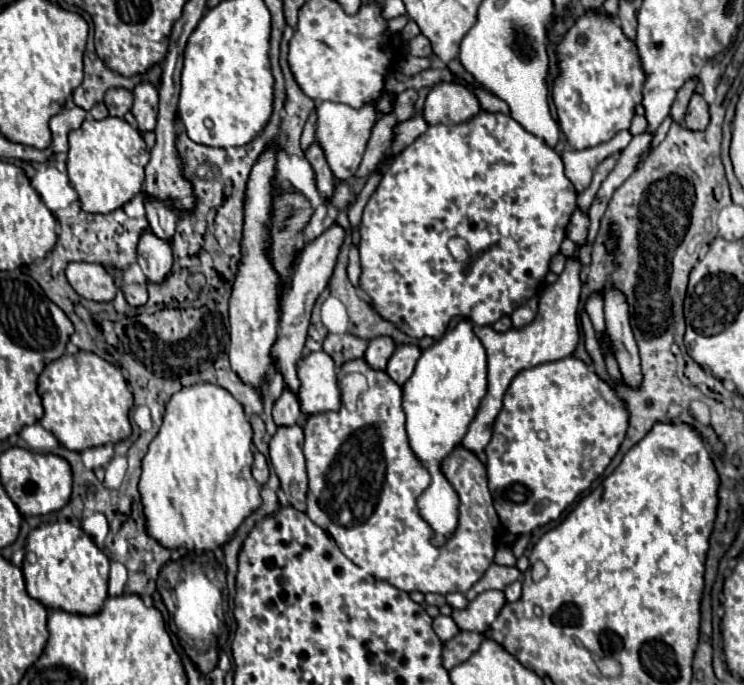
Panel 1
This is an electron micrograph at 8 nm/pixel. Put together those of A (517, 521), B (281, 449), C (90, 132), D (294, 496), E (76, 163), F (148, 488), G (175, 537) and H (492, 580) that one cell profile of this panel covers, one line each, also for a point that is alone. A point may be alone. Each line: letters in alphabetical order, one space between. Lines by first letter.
A
B D
C E
F G
H

